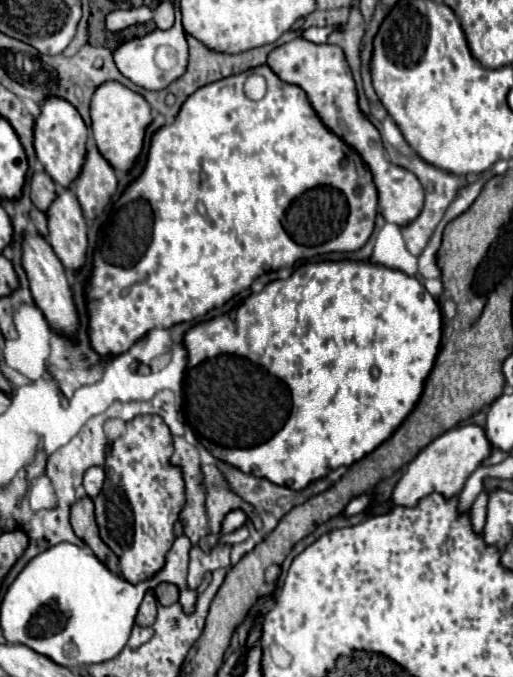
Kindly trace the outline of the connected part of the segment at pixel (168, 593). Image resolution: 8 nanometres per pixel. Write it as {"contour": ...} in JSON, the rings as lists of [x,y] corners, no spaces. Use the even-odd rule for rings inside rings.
{"contour":[[[161,582],[155,588],[155,596],[157,596],[157,600],[177,600],[179,598],[179,588],[175,584]]]}

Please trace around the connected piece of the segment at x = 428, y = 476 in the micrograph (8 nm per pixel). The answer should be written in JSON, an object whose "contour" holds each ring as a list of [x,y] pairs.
{"contour":[[[461,426],[445,432],[437,440],[433,440],[425,450],[419,452],[419,456],[407,466],[399,482],[395,484],[395,490],[391,494],[391,502],[395,506],[407,506],[413,508],[417,502],[433,492],[439,492],[445,496],[445,500],[453,500],[461,494],[465,480],[471,476],[471,472],[481,464],[483,458],[491,454],[491,444],[479,426]]]}

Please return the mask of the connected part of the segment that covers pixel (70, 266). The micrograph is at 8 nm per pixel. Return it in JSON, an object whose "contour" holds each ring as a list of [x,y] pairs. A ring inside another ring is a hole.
{"contour":[[[59,188],[47,212],[49,244],[69,272],[79,272],[87,256],[87,222],[81,206],[69,188]]]}

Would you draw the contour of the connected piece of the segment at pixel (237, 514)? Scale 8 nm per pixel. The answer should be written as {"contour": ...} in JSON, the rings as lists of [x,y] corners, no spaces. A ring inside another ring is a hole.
{"contour":[[[241,510],[231,512],[231,514],[225,518],[225,522],[223,522],[223,534],[225,534],[225,532],[233,532],[235,528],[243,526],[245,520],[247,520],[247,516],[245,516]]]}

